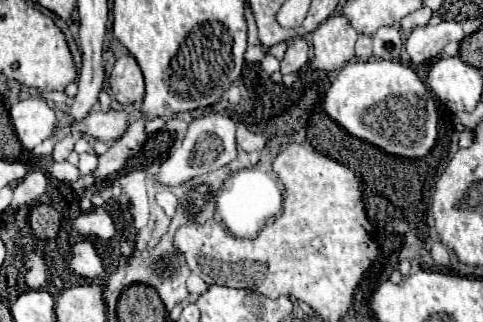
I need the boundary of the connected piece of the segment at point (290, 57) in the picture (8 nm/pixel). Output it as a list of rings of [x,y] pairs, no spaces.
[[[294,39],[288,45],[288,51],[284,55],[284,59],[280,61],[280,73],[288,75],[294,73],[298,69],[302,69],[308,63],[308,43],[304,39]]]

